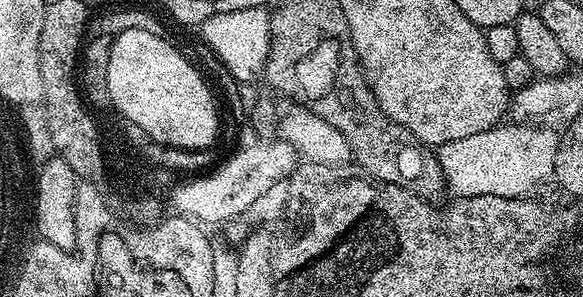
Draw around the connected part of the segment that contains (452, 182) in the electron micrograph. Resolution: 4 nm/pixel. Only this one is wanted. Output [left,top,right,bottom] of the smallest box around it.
[435,121,558,199]

